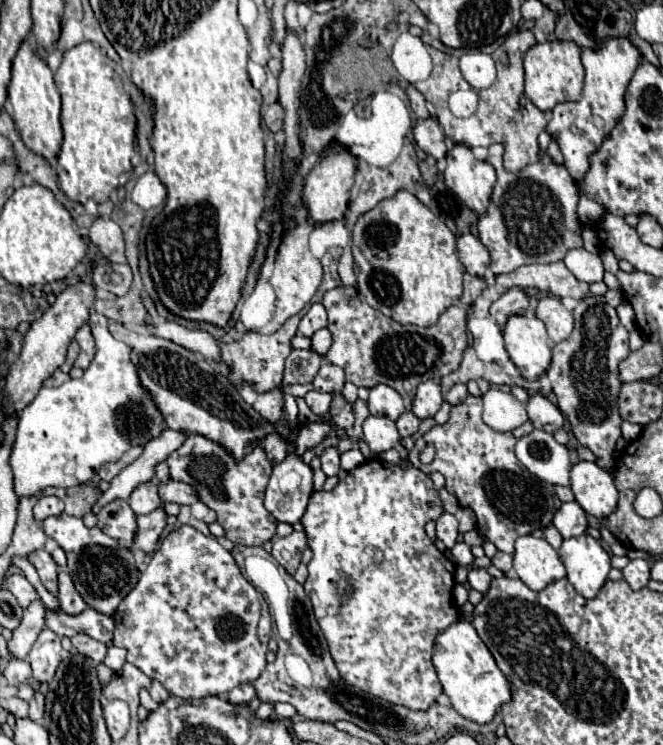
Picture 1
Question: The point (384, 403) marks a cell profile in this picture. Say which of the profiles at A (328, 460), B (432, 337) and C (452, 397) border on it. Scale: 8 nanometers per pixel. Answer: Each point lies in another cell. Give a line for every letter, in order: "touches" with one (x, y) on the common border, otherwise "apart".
A: apart
B: touches (389, 387)
C: apart

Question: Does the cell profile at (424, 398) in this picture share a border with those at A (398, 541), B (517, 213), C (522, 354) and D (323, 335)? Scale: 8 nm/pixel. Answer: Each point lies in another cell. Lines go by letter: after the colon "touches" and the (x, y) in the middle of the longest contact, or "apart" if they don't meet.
A: apart
B: apart
C: apart
D: apart

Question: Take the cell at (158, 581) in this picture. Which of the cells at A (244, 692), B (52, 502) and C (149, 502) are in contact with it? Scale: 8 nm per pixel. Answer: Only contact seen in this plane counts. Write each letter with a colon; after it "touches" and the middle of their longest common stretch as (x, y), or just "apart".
A: touches (238, 685)
B: apart
C: apart

